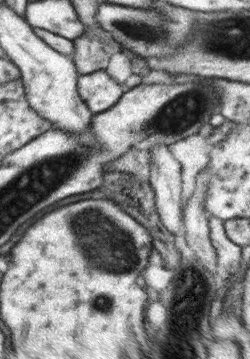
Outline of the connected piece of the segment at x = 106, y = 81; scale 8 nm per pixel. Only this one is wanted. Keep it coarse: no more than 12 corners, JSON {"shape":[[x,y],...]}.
{"shape":[[105,69],[79,76],[77,88],[94,115],[126,90]]}

